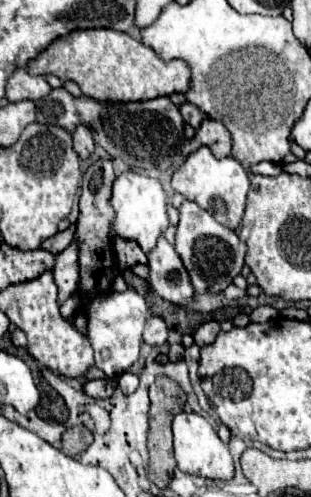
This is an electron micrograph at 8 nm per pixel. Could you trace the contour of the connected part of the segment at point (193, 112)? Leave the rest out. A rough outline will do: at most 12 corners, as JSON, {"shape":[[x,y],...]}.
{"shape":[[181,104],[181,114],[185,122],[199,128],[205,120],[195,104]]}

